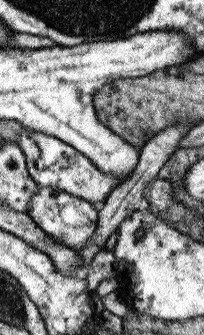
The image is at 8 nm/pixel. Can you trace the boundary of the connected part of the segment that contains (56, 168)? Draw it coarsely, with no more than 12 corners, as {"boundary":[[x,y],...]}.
{"boundary":[[24,129],[30,177],[97,210],[120,183],[61,139]]}

